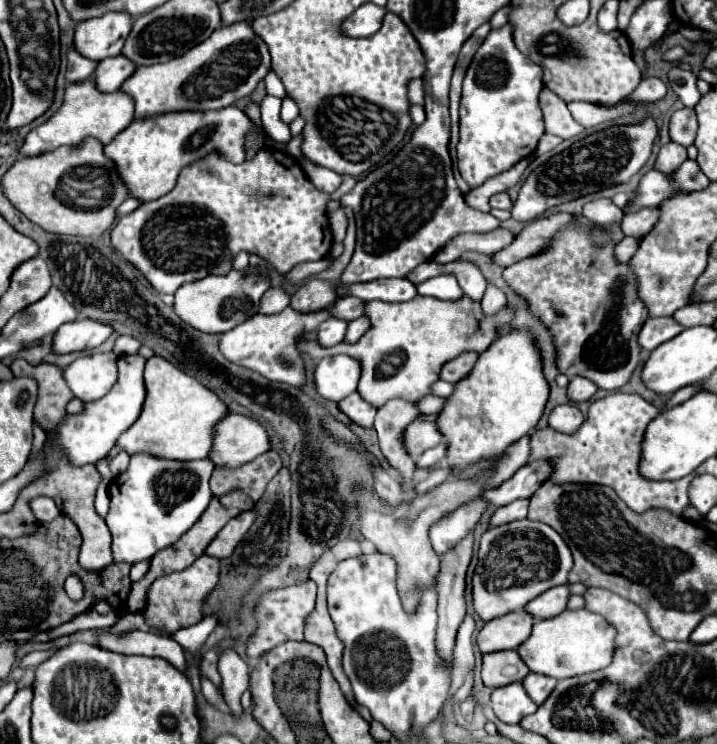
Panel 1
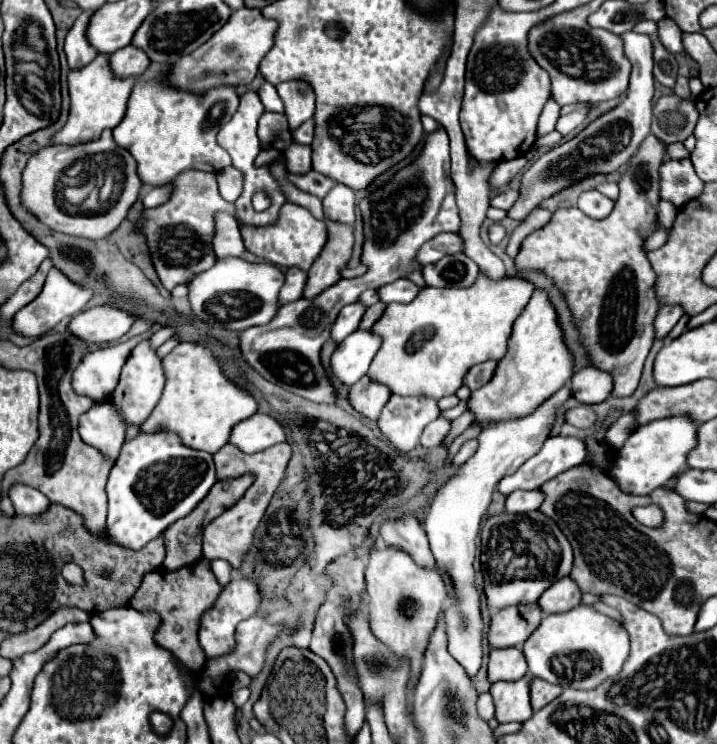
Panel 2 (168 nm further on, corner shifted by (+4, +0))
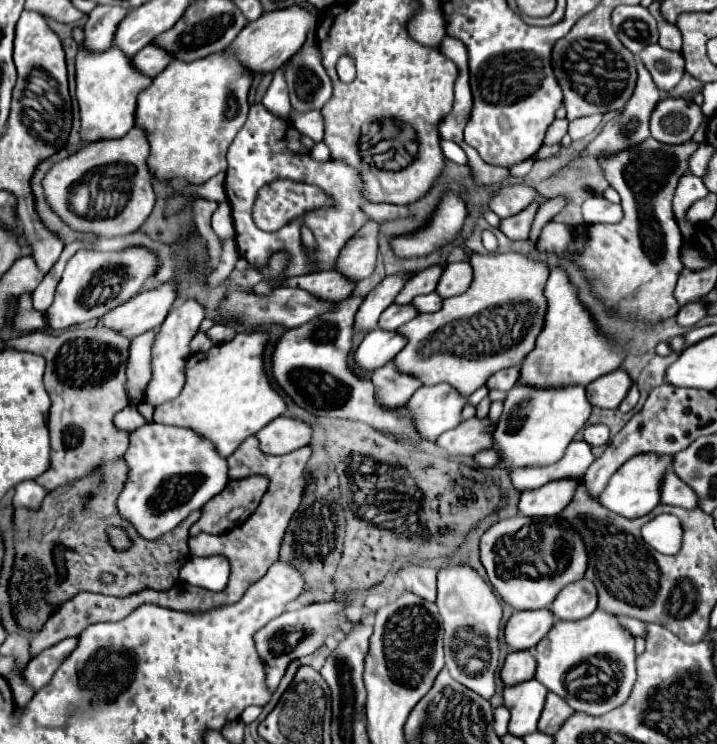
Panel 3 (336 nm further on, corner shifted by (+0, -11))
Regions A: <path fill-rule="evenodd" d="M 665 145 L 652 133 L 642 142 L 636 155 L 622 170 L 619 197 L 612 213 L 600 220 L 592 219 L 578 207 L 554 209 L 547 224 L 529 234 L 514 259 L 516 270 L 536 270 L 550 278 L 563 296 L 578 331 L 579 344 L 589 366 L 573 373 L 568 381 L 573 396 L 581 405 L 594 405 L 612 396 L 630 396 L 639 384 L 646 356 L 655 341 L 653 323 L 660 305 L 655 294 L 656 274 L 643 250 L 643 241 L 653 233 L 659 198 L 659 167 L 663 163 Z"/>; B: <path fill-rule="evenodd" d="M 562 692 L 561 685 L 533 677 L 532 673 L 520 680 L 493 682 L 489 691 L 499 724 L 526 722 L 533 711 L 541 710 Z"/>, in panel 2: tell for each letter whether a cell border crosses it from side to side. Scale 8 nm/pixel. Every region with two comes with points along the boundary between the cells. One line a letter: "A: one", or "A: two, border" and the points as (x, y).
A: two, border (589, 366), (598, 367), (609, 375), (612, 380), (611, 393)
B: two, border (533, 677), (530, 680), (530, 705), (533, 710)

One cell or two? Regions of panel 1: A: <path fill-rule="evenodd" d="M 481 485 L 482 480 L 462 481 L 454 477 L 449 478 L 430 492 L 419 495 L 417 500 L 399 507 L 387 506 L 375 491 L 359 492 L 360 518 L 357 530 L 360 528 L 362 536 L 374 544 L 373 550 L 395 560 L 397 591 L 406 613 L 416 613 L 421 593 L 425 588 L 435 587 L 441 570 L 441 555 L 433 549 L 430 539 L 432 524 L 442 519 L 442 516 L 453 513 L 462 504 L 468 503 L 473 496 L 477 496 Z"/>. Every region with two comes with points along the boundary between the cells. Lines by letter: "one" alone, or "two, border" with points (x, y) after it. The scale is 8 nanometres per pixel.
A: one

